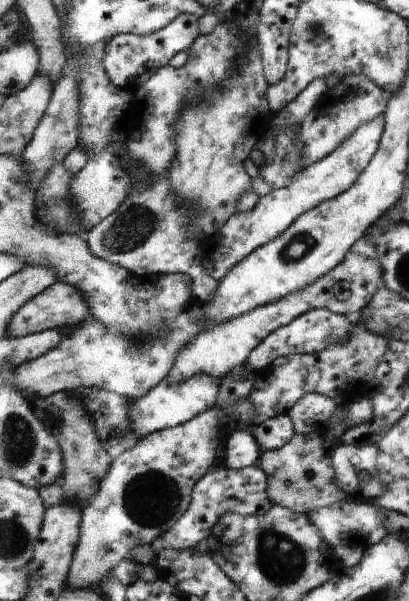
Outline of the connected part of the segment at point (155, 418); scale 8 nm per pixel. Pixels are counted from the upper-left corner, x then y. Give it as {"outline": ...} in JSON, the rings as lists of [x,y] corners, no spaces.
{"outline":[[[199,374],[181,384],[170,384],[169,378],[165,377],[147,396],[131,400],[131,424],[135,428],[135,434],[142,438],[154,432],[182,425],[213,408],[218,400],[219,382],[220,380],[207,374]]]}

